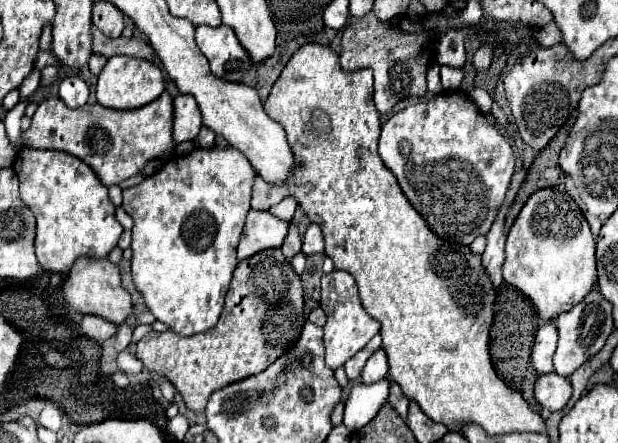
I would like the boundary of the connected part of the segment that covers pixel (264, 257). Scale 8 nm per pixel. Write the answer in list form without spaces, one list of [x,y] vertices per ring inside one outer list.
[[[263,250],[261,254],[239,262],[233,282],[229,286],[229,294],[225,296],[223,314],[213,330],[195,336],[181,336],[173,330],[149,332],[137,344],[137,358],[141,358],[147,370],[159,372],[161,376],[169,378],[177,392],[183,396],[183,402],[189,410],[201,412],[205,410],[205,404],[215,390],[269,368],[269,364],[273,364],[297,342],[305,322],[307,318],[303,316],[303,288],[299,276],[295,274],[293,266],[281,250]]]

